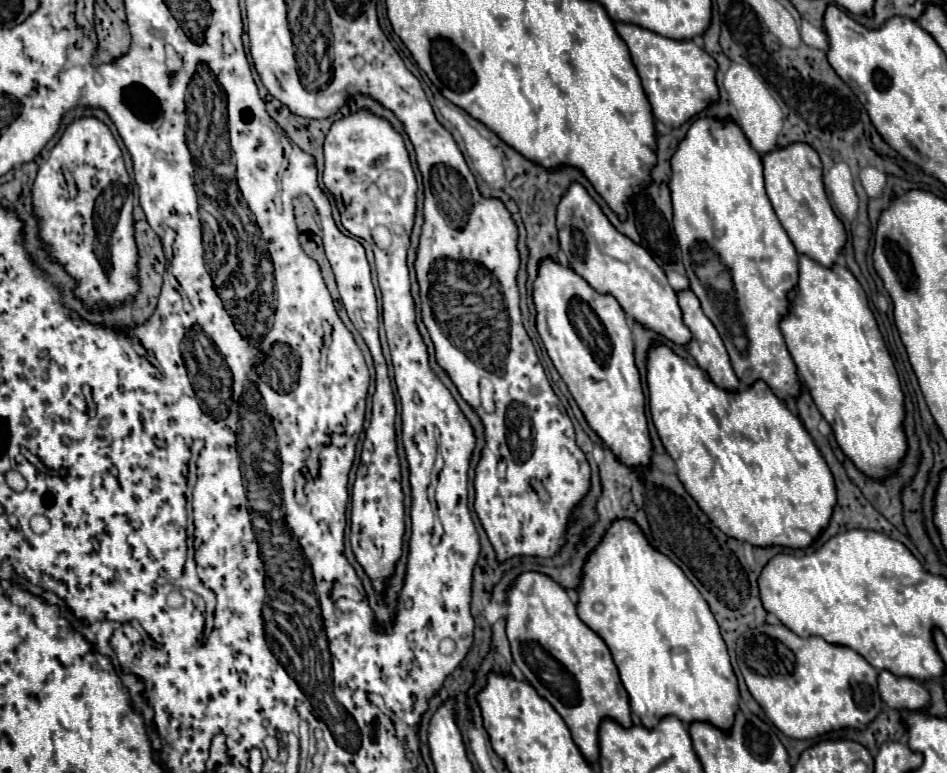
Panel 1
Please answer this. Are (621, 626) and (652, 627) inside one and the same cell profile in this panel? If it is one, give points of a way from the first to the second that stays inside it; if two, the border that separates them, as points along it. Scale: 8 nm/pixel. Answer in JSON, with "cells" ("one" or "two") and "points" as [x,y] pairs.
{"cells":"one","points":[[621,627]]}

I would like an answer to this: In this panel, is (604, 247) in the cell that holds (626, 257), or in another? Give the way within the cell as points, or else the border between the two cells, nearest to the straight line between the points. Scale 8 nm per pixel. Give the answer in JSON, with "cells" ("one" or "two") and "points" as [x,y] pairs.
{"cells":"one","points":[[615,252]]}

